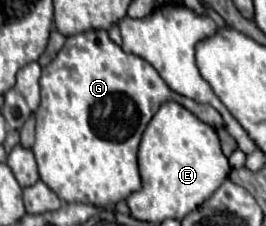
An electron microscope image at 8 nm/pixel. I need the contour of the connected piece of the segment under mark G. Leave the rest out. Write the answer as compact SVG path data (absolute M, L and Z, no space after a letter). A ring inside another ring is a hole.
M87 30L75 36L69 36L65 46L59 50L59 54L55 56L55 60L51 60L45 68L43 68L43 76L39 80L41 84L41 104L37 110L37 132L35 132L35 144L33 144L33 154L37 158L37 166L39 166L39 178L65 202L81 202L81 204L93 204L93 206L105 206L105 204L117 204L121 200L125 200L129 194L137 192L141 188L141 178L139 178L139 170L137 170L137 148L139 148L139 140L141 134L145 130L145 126L149 124L149 120L153 118L153 114L159 110L159 106L167 100L177 100L179 96L161 80L161 76L157 74L157 70L145 62L139 56L133 54L125 54L111 38L105 30Z

